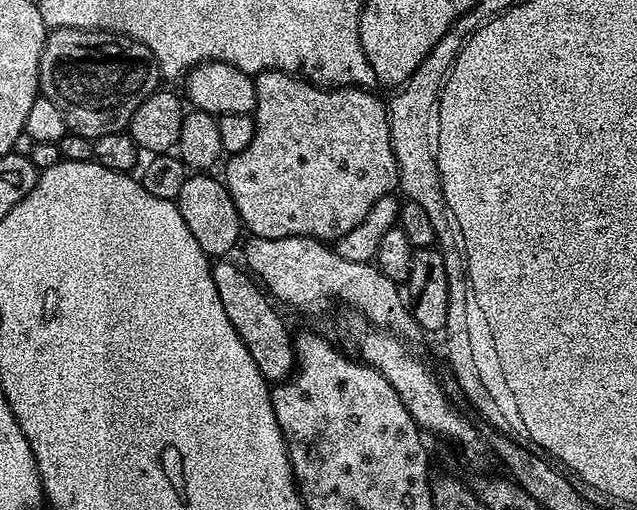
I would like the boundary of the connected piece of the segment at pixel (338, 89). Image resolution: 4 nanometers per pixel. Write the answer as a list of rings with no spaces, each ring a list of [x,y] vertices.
[[[261,72],[255,77],[256,82],[256,110],[254,119],[254,138],[250,141],[250,146],[238,154],[228,156],[223,165],[224,173],[222,179],[228,188],[230,198],[240,215],[241,225],[245,229],[249,228],[252,236],[262,238],[286,238],[287,236],[312,236],[316,240],[325,242],[335,242],[341,236],[345,236],[366,214],[370,211],[370,206],[378,202],[378,198],[389,195],[397,187],[400,179],[400,167],[396,165],[396,155],[392,149],[392,139],[390,138],[390,126],[388,125],[388,109],[385,101],[379,100],[372,93],[372,90],[365,90],[355,86],[321,86],[312,84],[309,80],[301,78],[291,72]]]

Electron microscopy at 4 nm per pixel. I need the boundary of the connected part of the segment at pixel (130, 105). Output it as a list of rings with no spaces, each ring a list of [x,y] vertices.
[[[54,28],[44,40],[40,59],[40,90],[44,97],[66,118],[69,133],[85,136],[93,141],[102,134],[114,134],[127,129],[130,118],[151,92],[161,87],[162,77],[154,54],[142,42],[116,32],[102,32],[99,28]]]

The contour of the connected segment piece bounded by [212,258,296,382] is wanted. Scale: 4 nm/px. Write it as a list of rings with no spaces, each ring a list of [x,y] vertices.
[[[220,258],[212,264],[212,277],[214,286],[218,286],[218,298],[222,298],[222,310],[226,310],[230,326],[238,330],[238,338],[246,342],[246,350],[250,350],[250,358],[254,358],[254,366],[258,366],[265,380],[287,380],[296,366],[293,333],[288,333],[288,328],[280,317],[281,309],[273,303],[269,293],[259,283],[254,282],[253,277],[239,263],[231,264],[230,261],[228,258]]]

